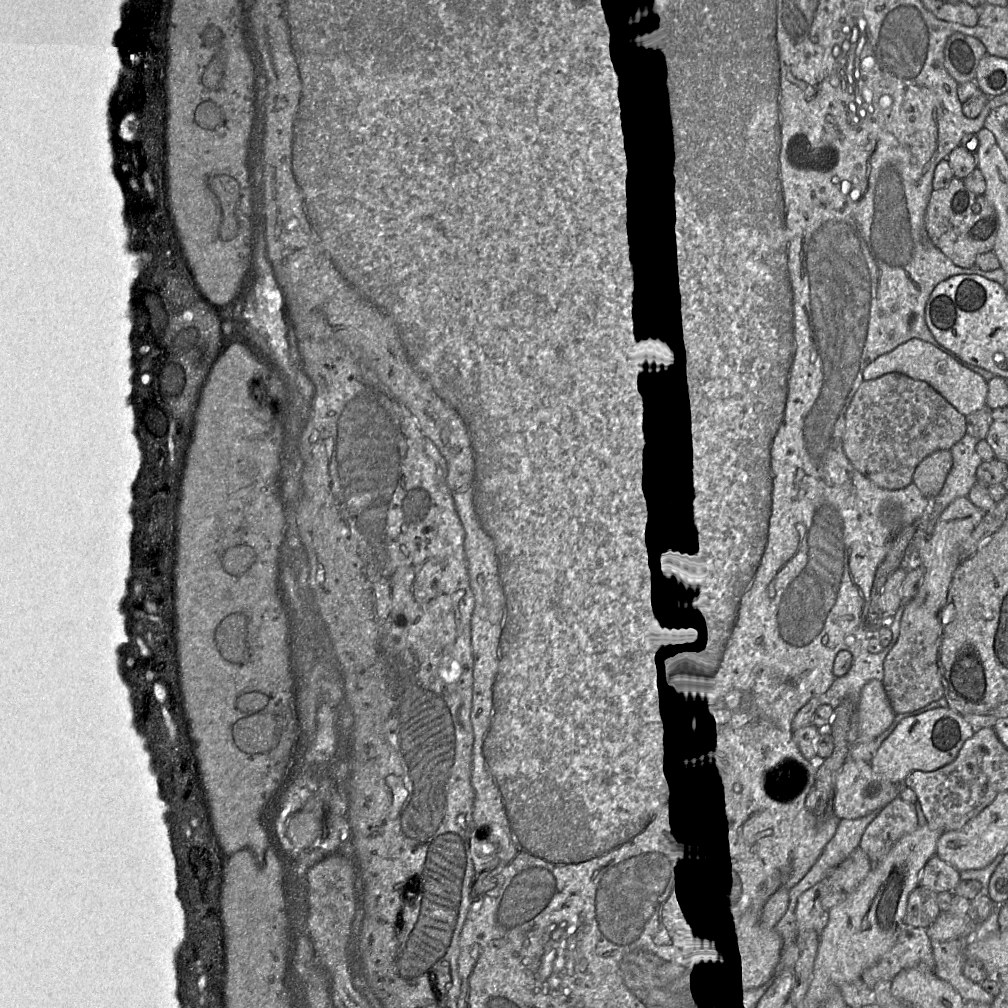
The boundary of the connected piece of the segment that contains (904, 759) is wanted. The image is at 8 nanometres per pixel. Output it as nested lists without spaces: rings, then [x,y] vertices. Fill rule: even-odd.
[[[948,707],[930,709],[903,718],[893,732],[882,742],[870,764],[876,773],[896,785],[904,786],[904,781],[911,772],[934,771],[954,761],[965,741],[971,738],[974,733],[974,728],[964,719],[963,715],[954,710]]]

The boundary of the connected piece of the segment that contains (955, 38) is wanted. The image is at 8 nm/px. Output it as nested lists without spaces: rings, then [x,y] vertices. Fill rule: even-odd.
[[[960,32],[953,33],[944,48],[945,68],[957,84],[975,81],[980,60],[985,54],[986,48],[980,40]]]

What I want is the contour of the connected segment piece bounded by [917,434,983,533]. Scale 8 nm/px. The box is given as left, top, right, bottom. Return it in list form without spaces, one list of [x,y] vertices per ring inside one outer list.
[[[966,434],[951,449],[953,464],[939,494],[931,500],[928,513],[920,525],[920,533],[932,531],[944,509],[956,498],[967,496],[977,483],[976,472],[982,459],[977,453],[977,440]]]

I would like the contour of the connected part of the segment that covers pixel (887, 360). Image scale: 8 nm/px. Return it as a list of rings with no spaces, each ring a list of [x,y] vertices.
[[[910,339],[876,358],[864,369],[863,379],[873,380],[888,373],[900,373],[928,383],[964,416],[986,405],[988,382],[960,360],[921,339]]]

